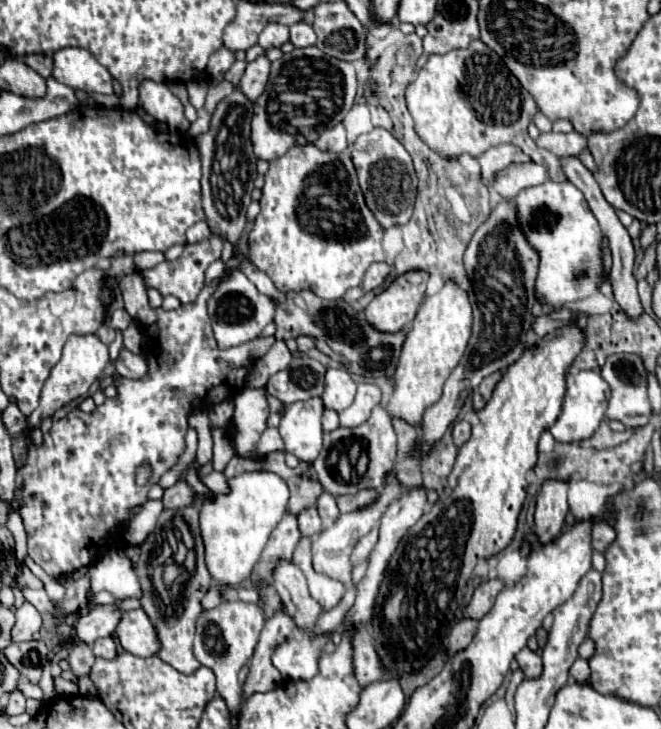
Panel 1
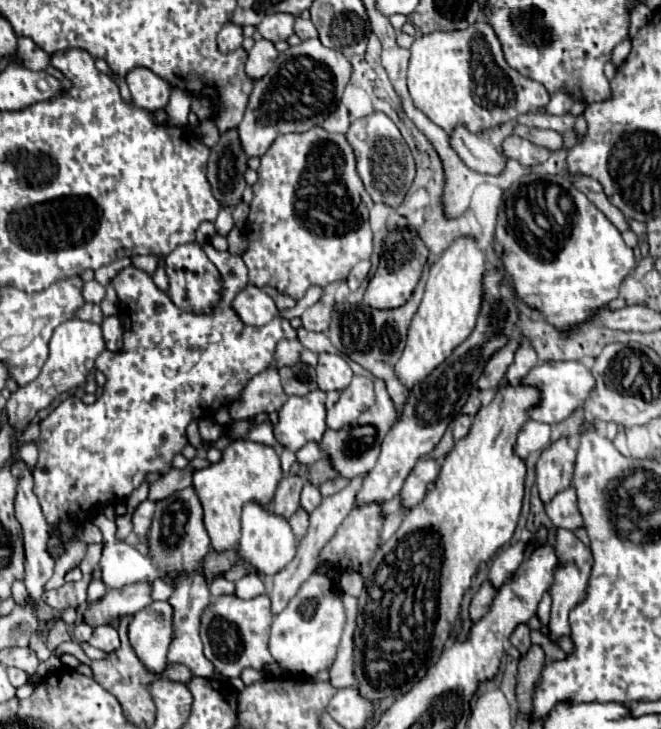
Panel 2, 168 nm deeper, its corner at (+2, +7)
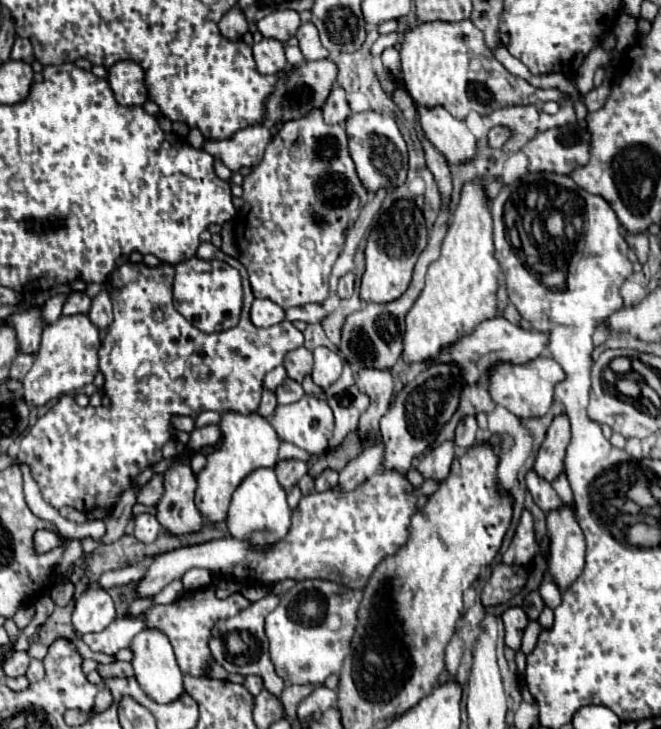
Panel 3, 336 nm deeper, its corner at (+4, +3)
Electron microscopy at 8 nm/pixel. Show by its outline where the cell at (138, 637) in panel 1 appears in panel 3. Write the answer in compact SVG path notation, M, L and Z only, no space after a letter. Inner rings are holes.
M145 628L133 638L129 650L133 652L135 678L137 678L139 686L147 692L149 698L153 698L159 704L167 704L167 702L173 702L181 696L181 692L183 692L183 672L181 672L181 668L175 660L171 642L169 642L165 632L161 632L157 628Z

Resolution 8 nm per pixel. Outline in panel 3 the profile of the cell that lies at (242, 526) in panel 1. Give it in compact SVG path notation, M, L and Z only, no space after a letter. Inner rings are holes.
M227 412L223 414L221 420L221 442L219 450L213 450L207 456L205 468L197 474L197 494L195 494L195 504L199 512L205 516L209 524L219 524L225 522L229 502L233 498L233 490L257 468L267 468L277 464L277 450L281 440L277 438L277 432L269 424L267 418L261 418L257 414L237 414L237 412Z

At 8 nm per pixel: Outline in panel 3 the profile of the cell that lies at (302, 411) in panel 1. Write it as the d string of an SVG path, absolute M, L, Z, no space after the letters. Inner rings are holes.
M305 394L299 402L293 402L287 406L277 406L277 410L271 418L271 426L275 428L277 436L283 442L291 442L313 456L321 456L327 450L327 442L333 434L333 412L325 400Z

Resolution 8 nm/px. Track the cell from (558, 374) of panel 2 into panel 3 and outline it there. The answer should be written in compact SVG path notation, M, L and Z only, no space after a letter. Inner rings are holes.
M537 358L525 364L497 364L491 374L491 398L495 404L507 408L519 418L545 416L553 404L553 390L559 382L565 380L565 372L553 358Z

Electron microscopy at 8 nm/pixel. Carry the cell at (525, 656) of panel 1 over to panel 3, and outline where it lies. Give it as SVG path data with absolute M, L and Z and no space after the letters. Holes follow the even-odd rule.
M509 608L503 614L503 624L505 624L505 644L513 650L519 650L521 638L523 638L523 628L529 624L523 608Z

